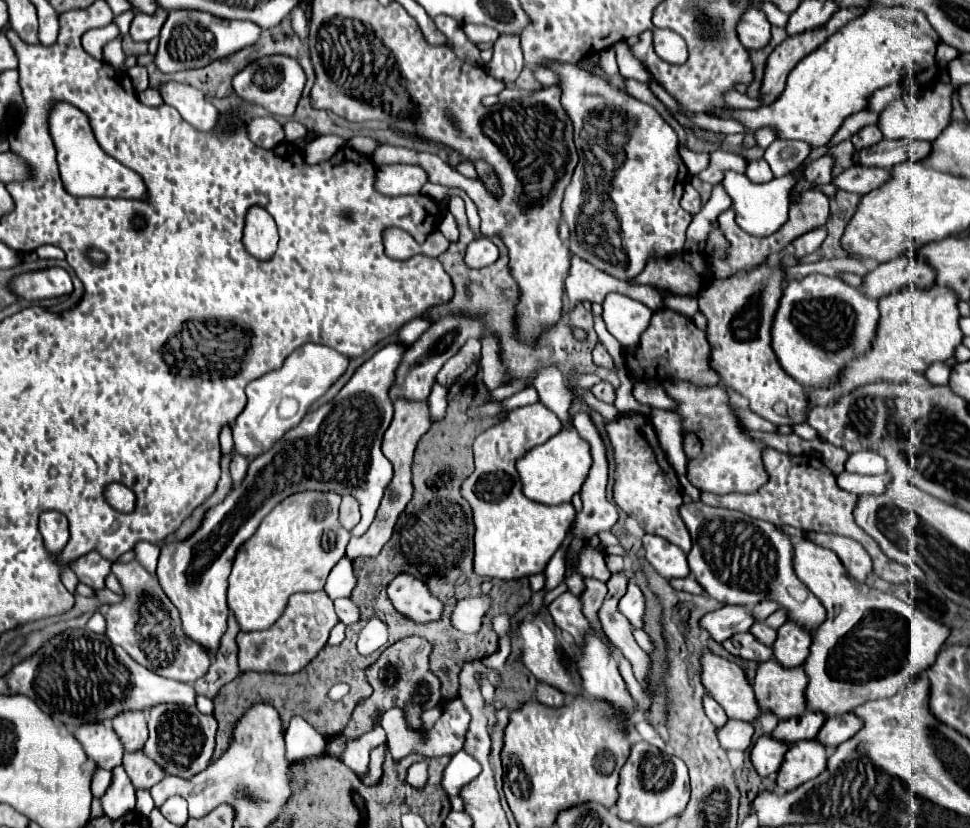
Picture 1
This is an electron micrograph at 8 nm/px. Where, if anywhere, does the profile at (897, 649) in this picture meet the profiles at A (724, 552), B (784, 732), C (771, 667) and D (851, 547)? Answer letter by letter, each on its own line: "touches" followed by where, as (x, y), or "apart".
A: touches (807, 587)
B: touches (818, 710)
C: touches (806, 686)
D: touches (837, 558)

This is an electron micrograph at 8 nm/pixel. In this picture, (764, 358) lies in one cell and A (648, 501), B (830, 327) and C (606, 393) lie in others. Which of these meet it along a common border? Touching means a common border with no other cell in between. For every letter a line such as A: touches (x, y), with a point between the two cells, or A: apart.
A: apart
B: touches (773, 349)
C: apart

